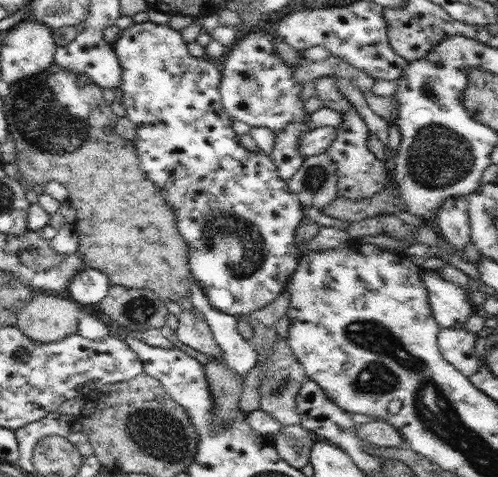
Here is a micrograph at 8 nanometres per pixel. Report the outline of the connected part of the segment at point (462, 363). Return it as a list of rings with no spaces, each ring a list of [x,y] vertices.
[[[442,327],[437,335],[440,354],[466,377],[472,376],[480,368],[480,359],[474,352],[476,338],[476,334],[465,328]]]

